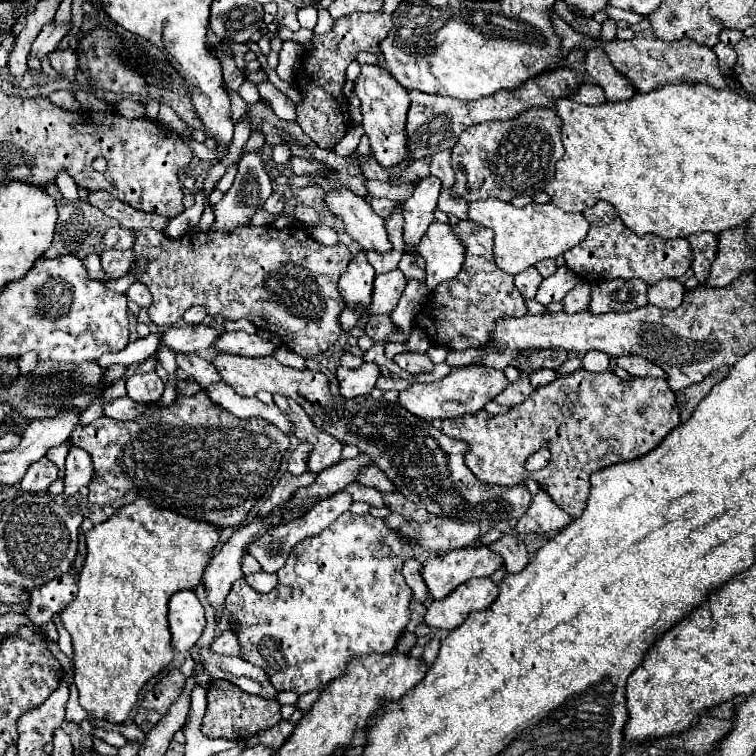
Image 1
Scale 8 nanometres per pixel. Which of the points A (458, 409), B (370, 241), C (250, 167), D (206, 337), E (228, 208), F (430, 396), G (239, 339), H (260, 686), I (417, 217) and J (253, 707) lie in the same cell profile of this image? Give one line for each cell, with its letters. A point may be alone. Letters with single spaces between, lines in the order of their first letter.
A F
B
C E
D
G
H
I
J

